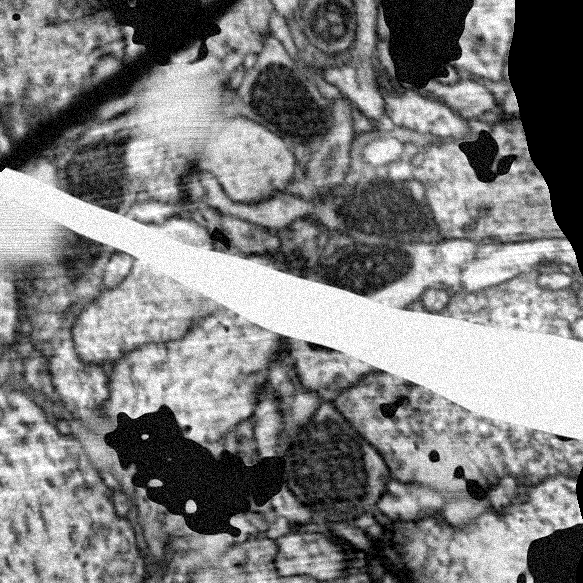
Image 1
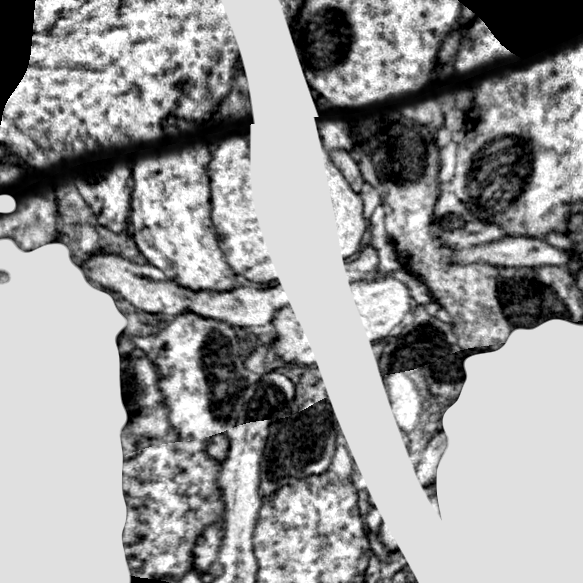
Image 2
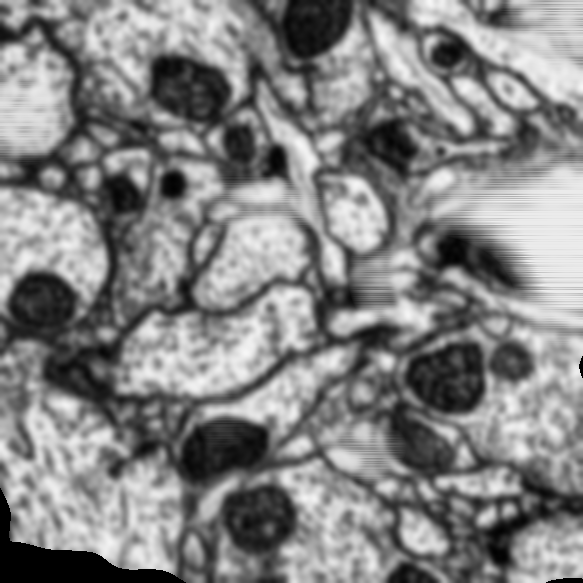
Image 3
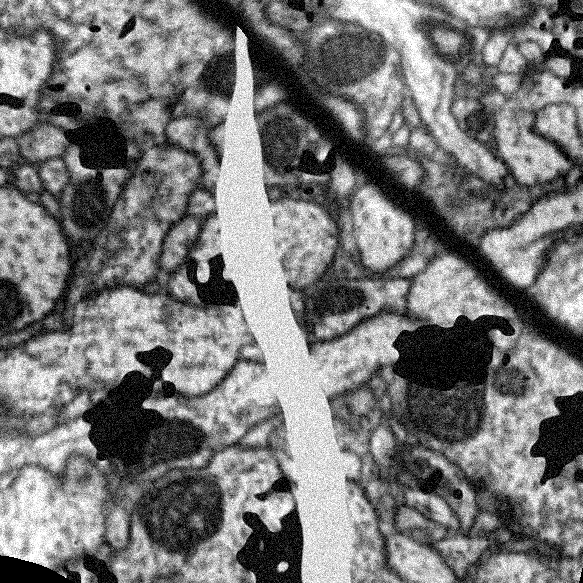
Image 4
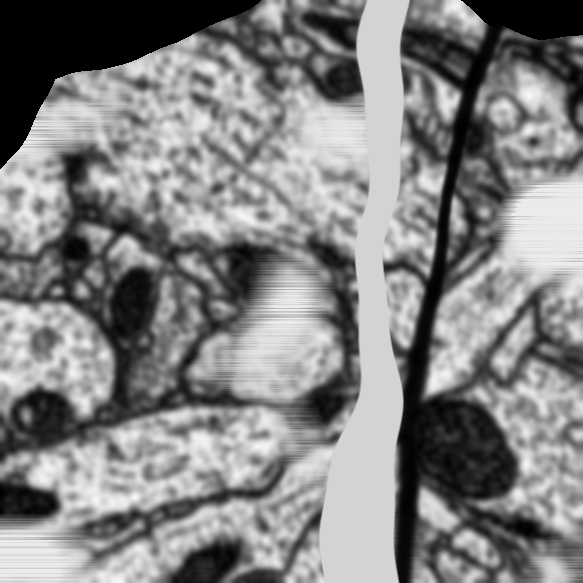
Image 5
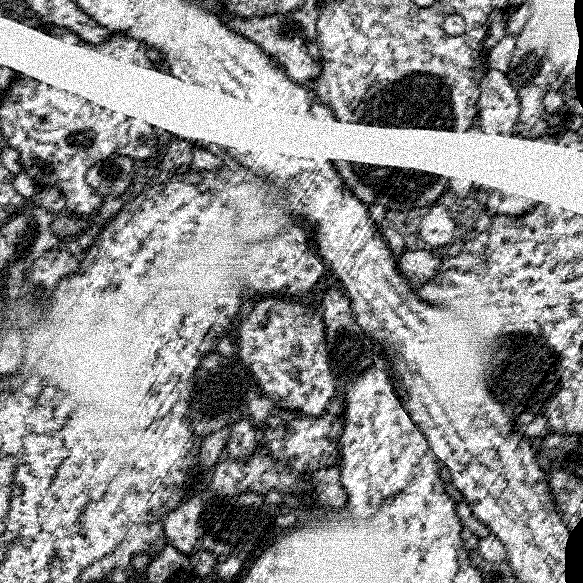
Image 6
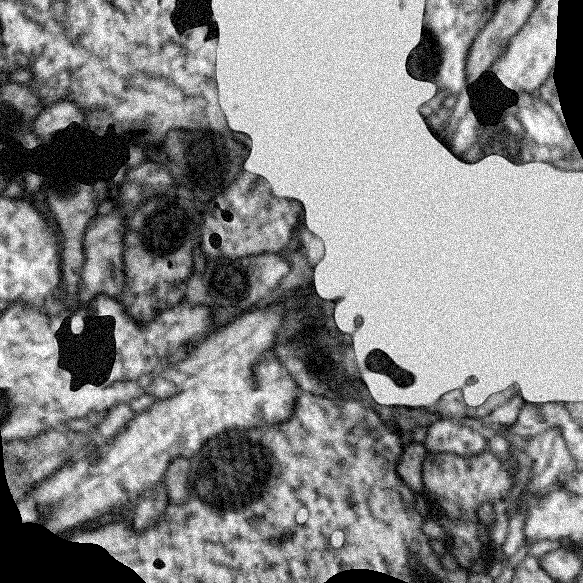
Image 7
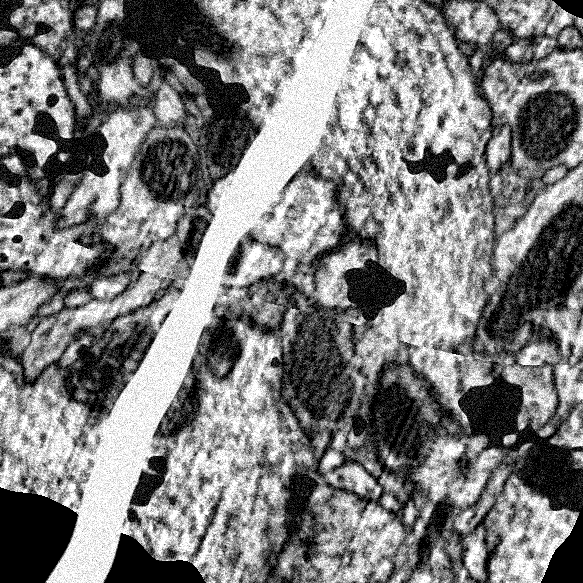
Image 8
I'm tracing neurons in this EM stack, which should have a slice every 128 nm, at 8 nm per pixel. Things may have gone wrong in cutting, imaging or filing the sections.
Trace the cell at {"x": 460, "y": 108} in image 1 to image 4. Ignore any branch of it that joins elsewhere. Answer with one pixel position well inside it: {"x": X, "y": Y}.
{"x": 435, "y": 48}

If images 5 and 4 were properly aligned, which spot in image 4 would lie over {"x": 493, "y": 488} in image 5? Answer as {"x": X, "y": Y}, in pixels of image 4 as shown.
{"x": 460, "y": 440}

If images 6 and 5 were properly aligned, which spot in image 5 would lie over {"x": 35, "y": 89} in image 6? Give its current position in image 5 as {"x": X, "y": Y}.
{"x": 556, "y": 69}

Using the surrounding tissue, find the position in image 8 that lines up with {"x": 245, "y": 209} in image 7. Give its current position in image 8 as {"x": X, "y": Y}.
{"x": 280, "y": 208}

